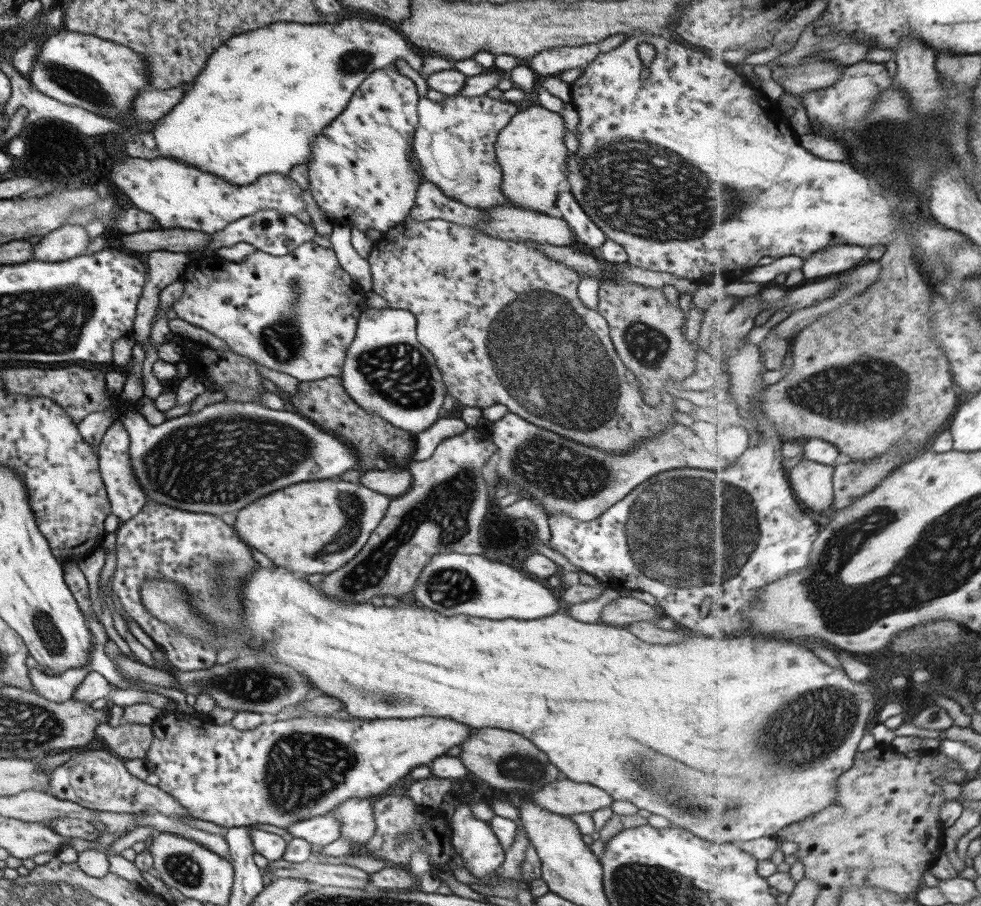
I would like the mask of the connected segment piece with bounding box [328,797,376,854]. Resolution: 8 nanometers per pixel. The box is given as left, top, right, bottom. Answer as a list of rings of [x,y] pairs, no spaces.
[[[352,797],[328,812],[339,822],[341,837],[352,841],[352,854],[360,852],[374,836],[376,823],[371,803],[369,799]]]

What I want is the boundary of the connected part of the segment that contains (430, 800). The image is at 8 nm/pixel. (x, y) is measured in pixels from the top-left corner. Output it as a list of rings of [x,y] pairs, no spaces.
[[[429,776],[411,784],[408,794],[417,805],[436,809],[446,799],[450,788],[452,788],[452,779]]]

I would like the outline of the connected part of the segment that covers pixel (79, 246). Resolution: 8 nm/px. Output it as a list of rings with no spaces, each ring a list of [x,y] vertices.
[[[66,222],[34,245],[34,259],[44,262],[67,261],[86,253],[86,248],[90,244],[84,226]]]

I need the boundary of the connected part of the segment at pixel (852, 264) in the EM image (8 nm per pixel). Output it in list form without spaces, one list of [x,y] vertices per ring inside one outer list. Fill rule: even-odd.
[[[846,244],[825,248],[806,259],[803,272],[806,281],[821,280],[832,274],[844,275],[868,261],[868,250],[863,246]]]

